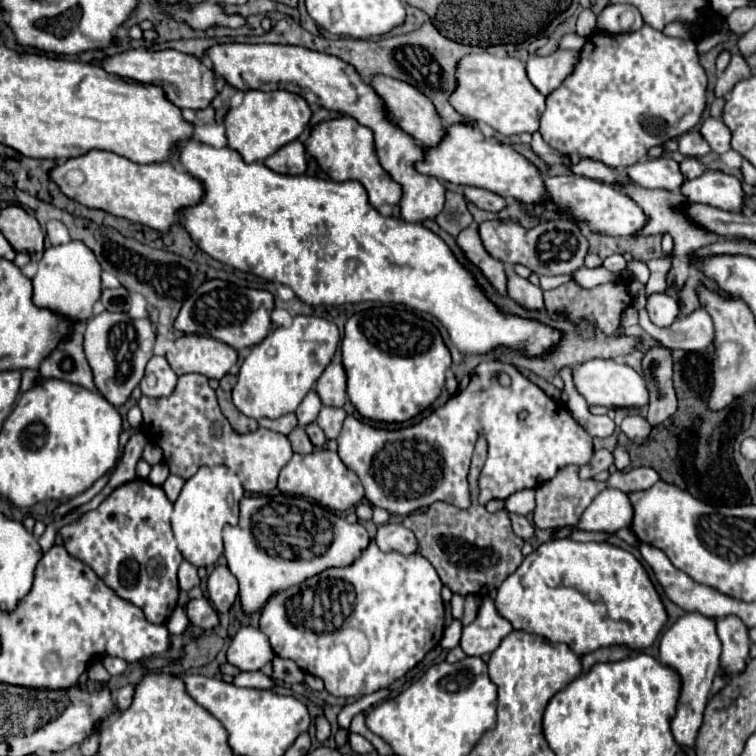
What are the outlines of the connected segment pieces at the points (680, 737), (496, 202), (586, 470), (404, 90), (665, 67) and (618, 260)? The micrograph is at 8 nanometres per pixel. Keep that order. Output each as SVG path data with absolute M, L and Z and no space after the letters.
M699 612L681 616L661 638L659 660L671 666L673 670L677 670L683 682L681 696L677 702L677 716L671 722L673 736L677 744L683 748L691 748L695 744L695 738L703 720L703 710L709 698L709 690L719 670L719 654L721 654L721 642L717 640L717 634L715 634L715 622L707 616L701 616Z
M465 188L465 198L469 202L473 202L477 208L489 210L489 212L497 212L497 210L503 210L507 206L503 196L497 196L495 192L489 192L483 188Z
M605 448L603 450L595 450L591 462L583 466L583 478L587 480L587 478L593 478L597 472L607 470L613 464L613 460L615 458L613 458L613 454L609 450L605 450Z
M375 76L373 82L371 82L371 86L373 86L373 88L377 90L377 94L385 100L389 118L391 118L397 126L401 126L409 136L413 136L421 146L433 148L433 146L437 146L437 144L445 138L445 126L443 126L441 116L437 114L433 102L431 102L425 94L417 92L417 88L413 88L411 84L405 84L405 82L401 82L401 80L393 80L393 78L389 78L389 76Z
M647 24L637 32L607 34L607 42L601 42L599 38L591 40L583 46L581 60L573 74L547 96L539 132L549 146L563 154L571 154L573 158L591 158L607 166L631 166L637 160L643 160L649 148L661 146L699 124L707 104L707 76L699 64L695 42L669 38Z
M613 254L613 256L607 256L607 258L603 260L603 266L605 266L607 270L619 272L619 270L623 270L623 268L627 266L627 262L625 262L625 258L623 258L621 254Z

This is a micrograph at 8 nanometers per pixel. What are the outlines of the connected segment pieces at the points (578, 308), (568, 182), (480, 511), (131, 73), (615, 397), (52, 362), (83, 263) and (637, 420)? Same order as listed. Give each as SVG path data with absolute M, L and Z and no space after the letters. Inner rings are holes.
M567 282L561 284L559 288L555 288L553 292L545 292L545 308L551 316L555 316L557 312L565 312L569 318L573 320L593 320L595 326L603 332L603 334L613 334L619 328L619 316L621 312L631 304L631 296L627 292L627 284L625 282L617 282L617 284L599 284L591 290L581 288L577 282ZM551 300L555 300L557 304L551 304Z
M551 176L545 178L545 188L553 200L567 212L571 220L575 220L581 228L591 232L609 234L609 236L625 236L635 234L647 224L647 214L641 210L637 202L633 202L627 194L617 192L617 188L595 182L585 176Z
M435 502L427 512L409 514L403 526L417 536L419 554L433 564L441 582L461 596L493 592L523 562L523 540L513 534L507 510L489 514L481 504L459 510L447 502Z
M127 50L127 52L105 58L103 68L121 78L129 78L141 84L155 84L163 88L169 100L173 100L173 104L177 104L179 108L201 110L201 108L207 108L211 100L217 96L215 72L209 68L209 64L197 56L189 56L177 50L161 50L161 52Z
M589 360L573 372L577 390L585 396L589 404L605 408L643 408L649 404L649 390L645 378L617 360Z
M77 328L73 338L61 344L61 348L57 348L57 352L53 352L53 356L41 364L39 374L41 378L57 378L87 390L95 390L93 372L83 354L83 328Z
M77 240L61 246L51 246L45 250L37 274L33 276L33 302L39 308L53 308L53 312L65 312L65 316L77 316L77 320L89 320L93 304L101 297L101 266L93 252Z
M627 416L621 422L621 432L635 444L643 444L651 436L651 424L641 416Z

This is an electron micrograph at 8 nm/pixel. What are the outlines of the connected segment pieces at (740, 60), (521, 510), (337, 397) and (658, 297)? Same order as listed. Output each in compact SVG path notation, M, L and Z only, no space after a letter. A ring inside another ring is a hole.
M739 54L731 56L729 66L725 68L725 72L723 72L723 74L719 76L719 80L717 80L715 96L727 96L737 82L741 82L741 80L745 80L745 78L749 78L749 76L751 76L751 70L749 70L745 58L739 56Z
M519 490L519 492L515 492L513 496L509 496L505 500L505 508L509 512L521 514L521 516L531 514L533 508L535 508L535 490Z
M331 362L325 368L325 372L321 374L321 378L315 384L315 390L321 398L321 402L325 406L337 406L337 408L341 408L347 400L345 388L347 388L347 376L345 376L343 364L335 364L335 362Z
M651 294L647 296L647 306L645 306L651 322L655 326L671 326L677 316L679 316L679 306L677 300L671 298L669 294Z

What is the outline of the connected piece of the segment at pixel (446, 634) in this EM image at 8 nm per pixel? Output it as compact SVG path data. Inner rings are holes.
M453 620L451 626L447 626L443 632L443 637L440 641L440 646L443 649L450 650L458 646L461 639L461 620Z

